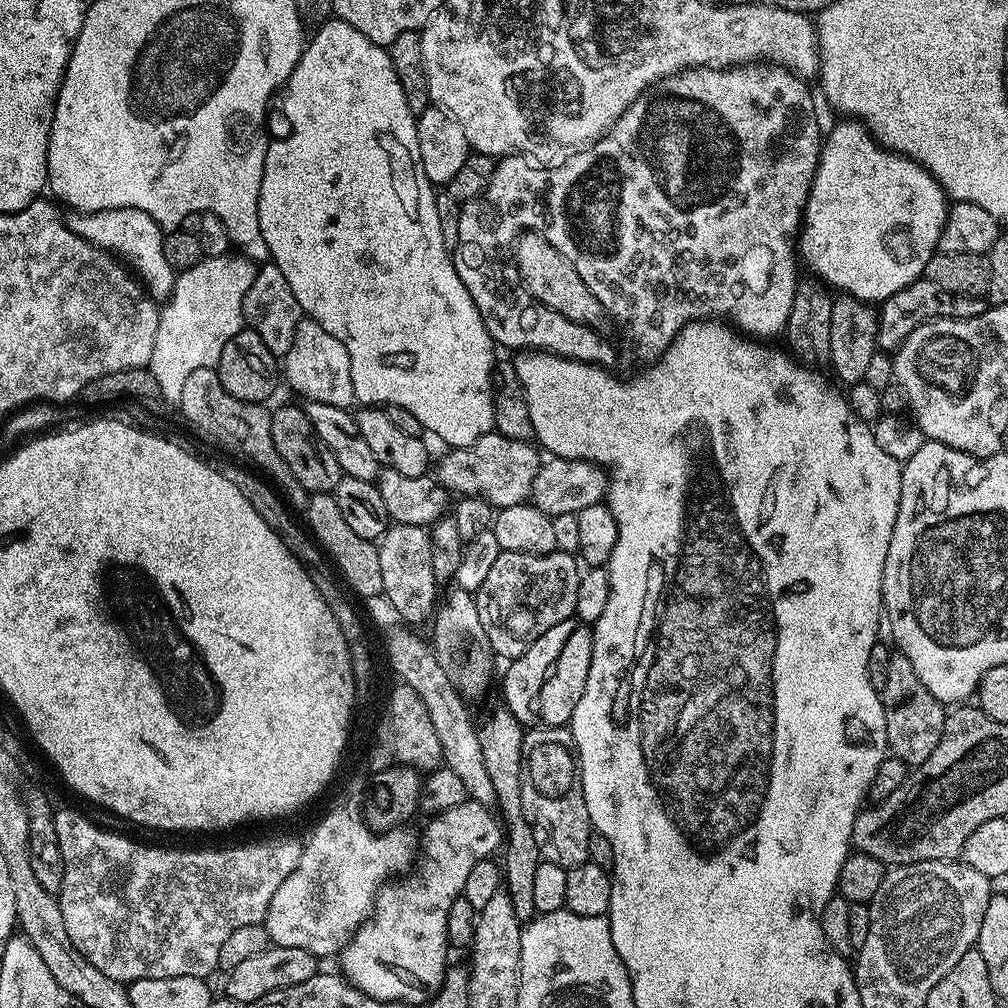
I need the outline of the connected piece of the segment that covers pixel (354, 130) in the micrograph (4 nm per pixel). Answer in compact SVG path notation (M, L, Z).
M328 18L321 24L324 25L313 36L311 33L310 41L304 45L304 53L300 56L298 66L294 66L287 84L283 85L282 88L284 116L288 119L289 126L292 127L292 133L285 140L273 139L266 150L266 162L262 170L262 190L258 194L258 222L262 226L262 238L268 247L271 263L276 264L278 270L282 270L282 278L286 278L290 290L294 290L294 298L298 298L301 313L307 319L318 322L322 326L322 330L326 330L326 334L338 338L338 342L342 342L342 346L346 346L346 350L350 354L350 382L354 382L355 403L360 406L387 406L390 404L402 406L406 410L410 410L410 414L416 415L418 422L424 424L425 433L431 434L433 432L438 439L448 443L449 449L465 448L476 444L478 438L482 438L494 428L494 406L492 405L492 382L494 379L492 348L494 349L494 341L492 335L486 330L482 314L478 314L478 306L474 306L474 298L470 298L470 290L466 290L466 286L462 286L462 278L458 278L458 270L452 261L452 253L446 250L446 242L442 242L442 226L438 223L438 206L436 205L437 189L426 178L426 170L422 170L422 154L418 154L416 117L413 116L410 106L406 106L406 94L402 94L402 82L398 82L398 74L394 70L392 59L388 56L387 47L370 42L370 38L366 38L366 34L354 30L354 26L350 26L345 20Z

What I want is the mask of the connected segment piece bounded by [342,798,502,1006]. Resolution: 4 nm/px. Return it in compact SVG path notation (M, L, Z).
M471 798L462 802L462 806L450 806L450 810L435 813L429 820L432 821L428 824L428 849L425 852L423 849L422 852L422 856L429 860L424 884L417 888L392 888L388 893L385 891L379 897L371 917L372 928L366 926L357 929L355 937L348 941L342 952L343 975L355 988L360 988L375 1000L401 1000L406 1006L418 1006L440 987L449 963L447 960L450 945L446 934L446 918L450 906L462 895L466 886L466 874L474 870L478 861L489 859L493 855L492 851L496 847L497 851L502 844L502 824L497 813L491 807L482 806Z

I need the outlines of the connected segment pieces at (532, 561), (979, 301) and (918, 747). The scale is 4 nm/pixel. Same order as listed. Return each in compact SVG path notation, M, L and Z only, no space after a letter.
M500 552L498 559L494 561L494 567L488 571L482 586L478 586L474 594L478 606L478 619L482 621L482 630L486 630L486 638L490 638L493 653L499 659L501 656L504 662L517 660L522 654L526 654L533 642L542 638L542 634L546 634L546 630L550 630L550 626L558 626L558 622L573 619L576 616L581 575L581 565L571 552Z
M923 278L916 280L910 286L898 290L889 300L883 301L878 308L877 319L877 349L889 354L895 353L900 343L918 326L927 320L965 320L980 316L990 304L984 296L959 296L942 290L942 286L934 286L934 282Z
M899 650L893 651L888 657L886 686L880 692L880 701L884 704L886 738L891 755L904 760L909 766L919 766L926 762L942 738L946 708L922 684L922 678L918 678L914 672L910 658L906 658Z

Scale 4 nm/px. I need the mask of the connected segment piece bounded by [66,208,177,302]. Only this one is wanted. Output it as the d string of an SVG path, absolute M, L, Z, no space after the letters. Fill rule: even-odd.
M115 208L102 212L69 211L66 223L72 232L94 246L104 248L119 258L144 285L149 296L157 302L164 302L172 293L177 273L173 272L166 254L162 254L165 233L141 208Z

